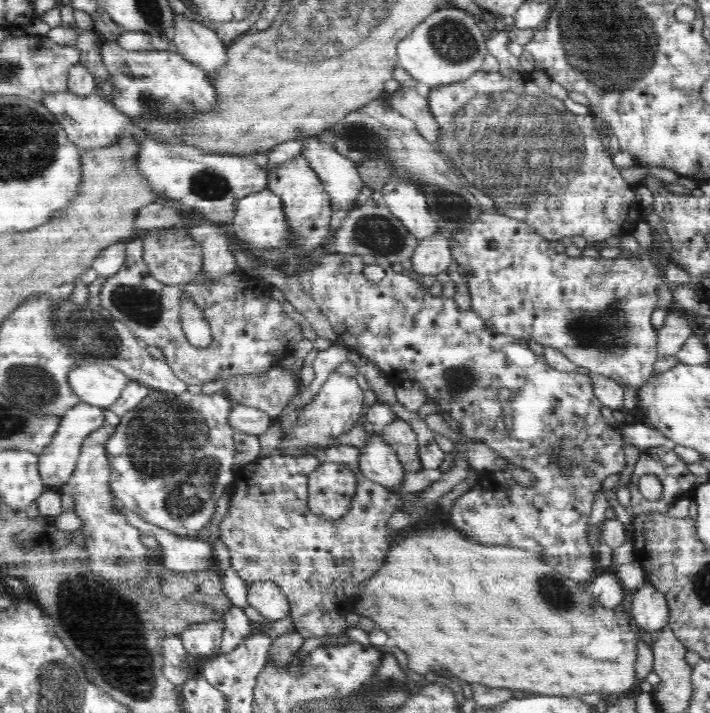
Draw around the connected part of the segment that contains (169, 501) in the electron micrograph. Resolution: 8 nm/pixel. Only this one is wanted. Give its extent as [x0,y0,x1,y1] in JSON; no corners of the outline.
[106,390,235,539]

